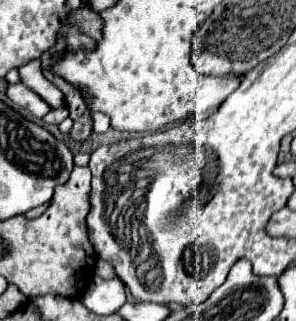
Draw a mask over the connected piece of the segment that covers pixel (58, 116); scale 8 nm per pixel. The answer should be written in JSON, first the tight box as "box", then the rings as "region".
{"box":[44,105,70,125],"region":[[[62,105],[62,107],[58,107],[58,109],[52,109],[52,113],[44,117],[44,121],[58,125],[58,123],[62,123],[66,117],[70,117],[70,111],[68,111],[66,105]]]}

